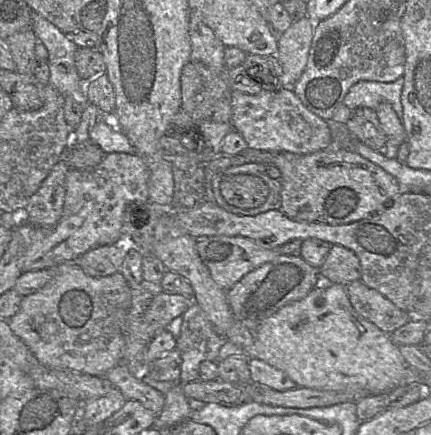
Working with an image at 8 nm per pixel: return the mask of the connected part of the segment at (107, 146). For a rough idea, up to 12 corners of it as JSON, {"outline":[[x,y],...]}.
{"outline":[[110,117],[90,131],[90,140],[106,154],[137,154]]}

